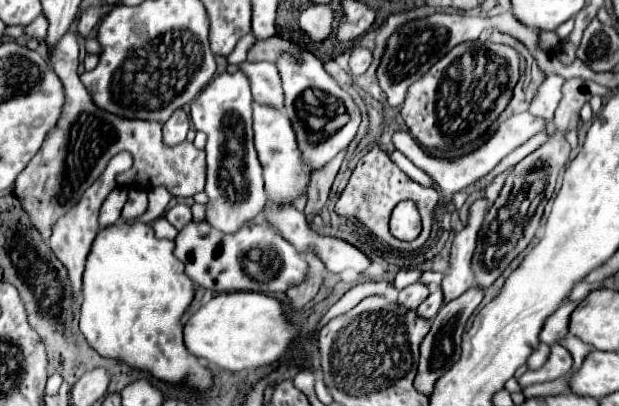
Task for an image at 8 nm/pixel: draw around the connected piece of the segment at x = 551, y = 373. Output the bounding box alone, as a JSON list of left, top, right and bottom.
[519,344,573,388]

